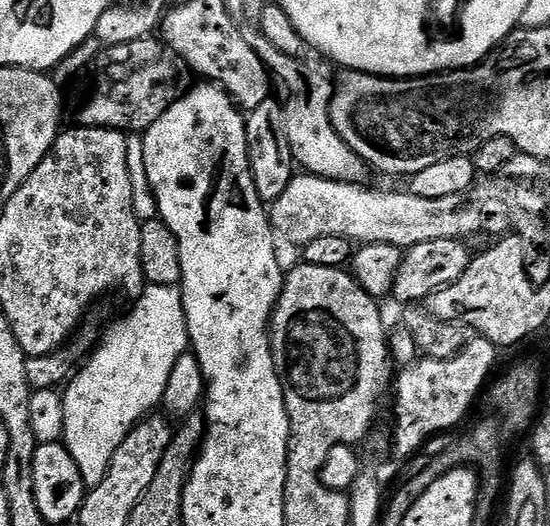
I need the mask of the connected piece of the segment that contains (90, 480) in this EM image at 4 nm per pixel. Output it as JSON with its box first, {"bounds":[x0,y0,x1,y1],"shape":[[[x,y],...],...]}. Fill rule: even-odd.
{"bounds":[63,285,190,488],"shape":[[[149,285],[136,299],[129,316],[106,333],[97,352],[84,360],[85,368],[83,363],[63,391],[63,442],[75,457],[75,465],[79,465],[86,488],[99,485],[107,477],[115,449],[123,445],[123,437],[131,433],[133,426],[164,400],[167,377],[171,377],[175,361],[190,350],[185,310],[177,287]]]}

